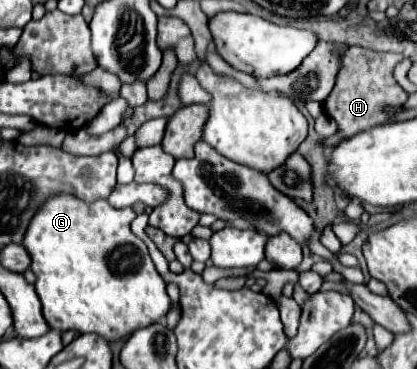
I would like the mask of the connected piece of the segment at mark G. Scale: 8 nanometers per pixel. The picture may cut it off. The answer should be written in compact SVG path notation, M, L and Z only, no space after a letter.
M53 196L47 200L37 216L31 220L23 246L31 254L31 270L37 276L35 288L43 304L43 316L49 328L67 332L75 330L79 334L95 332L107 342L129 338L135 330L151 326L165 318L171 308L171 300L165 292L165 282L153 266L147 246L137 238L129 224L137 214L131 208L111 208L107 200L97 200L85 204L75 200L75 196Z

